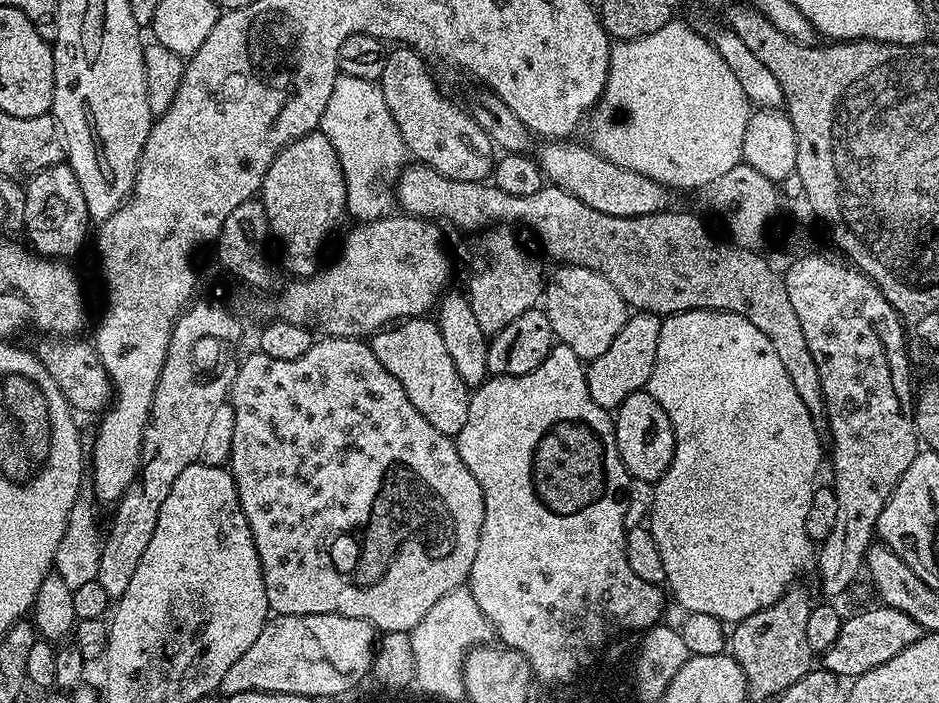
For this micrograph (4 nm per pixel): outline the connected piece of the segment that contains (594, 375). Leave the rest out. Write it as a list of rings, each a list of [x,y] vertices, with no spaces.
[[[633,311],[626,326],[618,330],[618,338],[610,342],[610,350],[606,350],[606,354],[598,354],[598,358],[587,365],[590,398],[594,398],[598,406],[615,410],[630,394],[647,389],[648,379],[654,370],[654,358],[658,358],[660,321],[661,317],[653,312]]]

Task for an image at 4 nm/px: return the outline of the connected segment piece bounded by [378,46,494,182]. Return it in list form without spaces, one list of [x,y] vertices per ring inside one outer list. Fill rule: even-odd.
[[[396,46],[393,49],[386,55],[386,66],[378,83],[409,153],[419,163],[438,170],[438,174],[451,180],[487,181],[494,167],[494,145],[486,130],[482,130],[465,109],[463,112],[454,101],[440,93],[435,78],[428,73],[429,61],[415,48]]]

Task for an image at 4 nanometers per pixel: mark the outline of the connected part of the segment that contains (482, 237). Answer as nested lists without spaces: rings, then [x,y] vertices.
[[[498,224],[485,228],[475,237],[468,252],[468,288],[466,295],[474,310],[474,319],[482,326],[485,337],[497,336],[502,326],[510,326],[518,314],[537,307],[546,287],[546,272],[520,245],[517,229],[510,224]]]

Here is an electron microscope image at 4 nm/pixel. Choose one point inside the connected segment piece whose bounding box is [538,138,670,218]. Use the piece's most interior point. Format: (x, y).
(577, 168)

